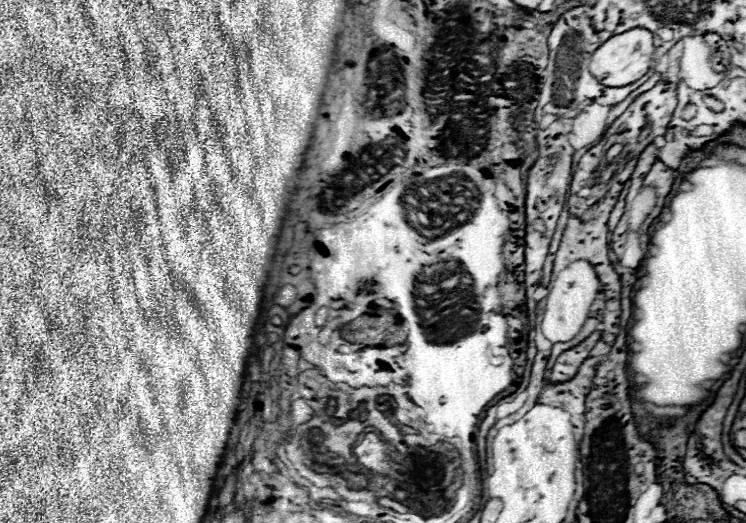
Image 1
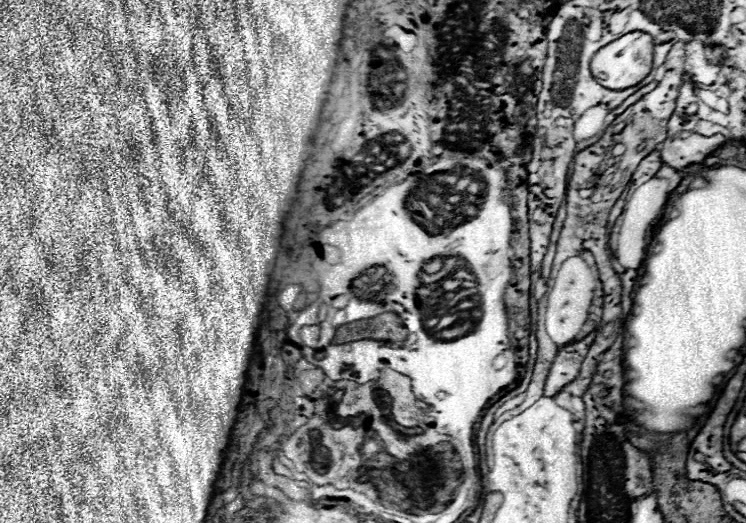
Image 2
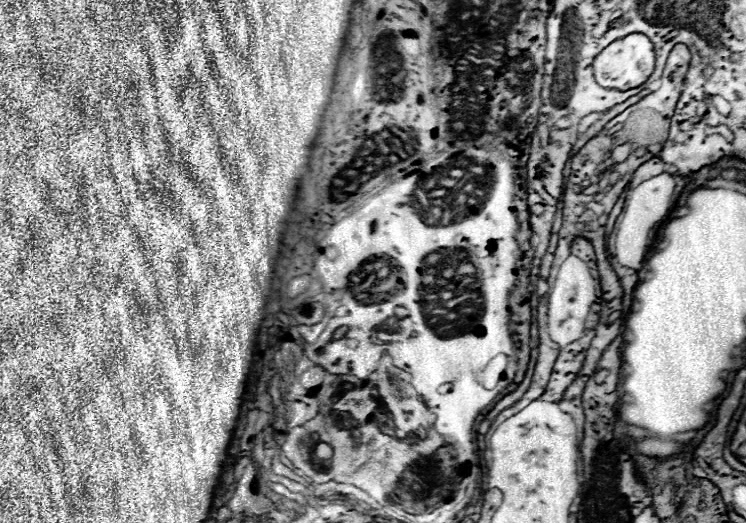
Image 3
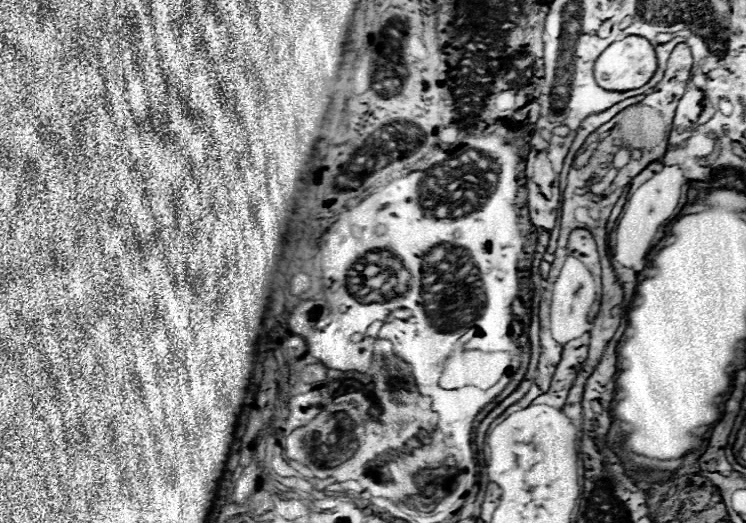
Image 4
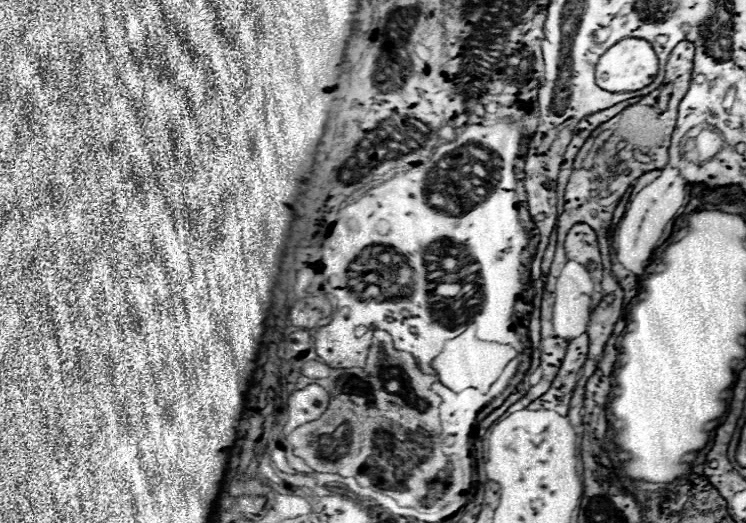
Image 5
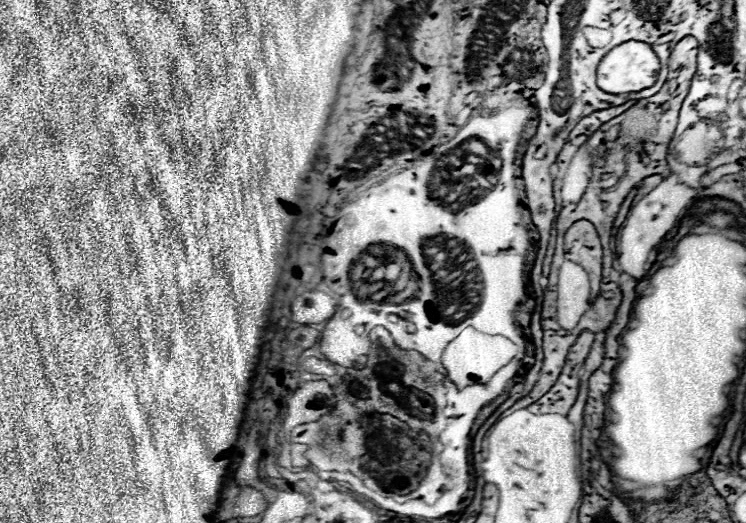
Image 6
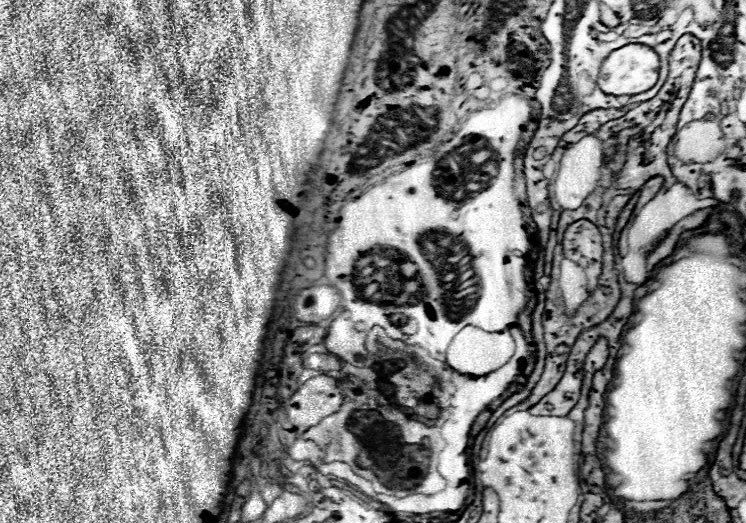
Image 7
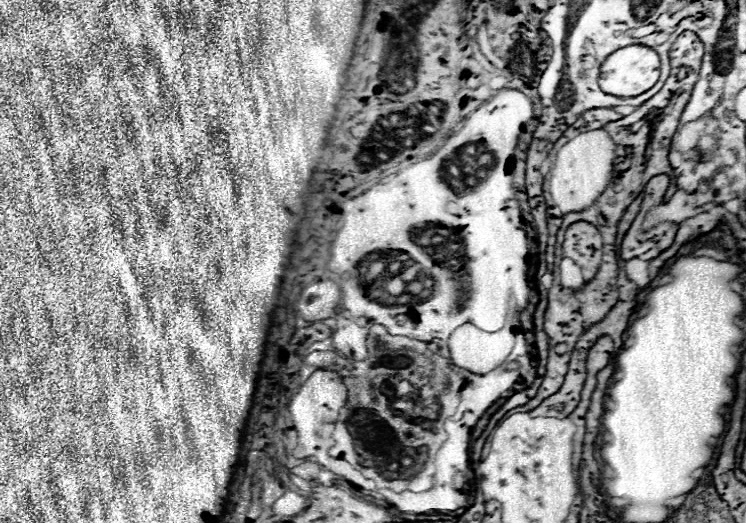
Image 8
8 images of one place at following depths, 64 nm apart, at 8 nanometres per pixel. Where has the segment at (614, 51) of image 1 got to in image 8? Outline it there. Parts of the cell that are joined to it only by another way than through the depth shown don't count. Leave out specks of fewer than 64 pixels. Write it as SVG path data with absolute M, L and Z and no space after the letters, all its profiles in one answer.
M642 44L612 52L600 66L600 90L612 96L638 96L650 90L660 76L658 54Z

